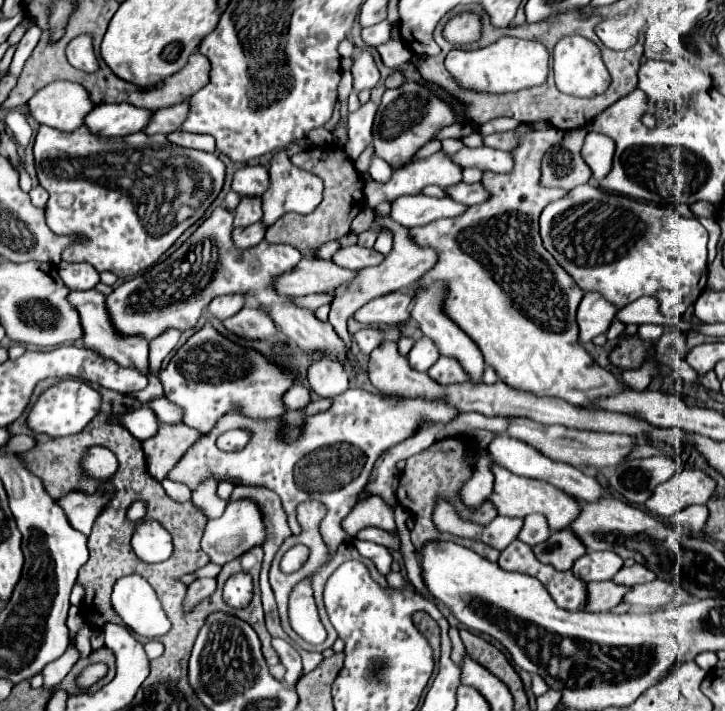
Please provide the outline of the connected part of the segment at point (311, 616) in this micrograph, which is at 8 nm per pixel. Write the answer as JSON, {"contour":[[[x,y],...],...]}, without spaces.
{"contour":[[[302,579],[290,593],[288,617],[292,629],[308,643],[322,643],[326,639],[326,629],[320,623],[316,603],[312,597],[310,579]]]}

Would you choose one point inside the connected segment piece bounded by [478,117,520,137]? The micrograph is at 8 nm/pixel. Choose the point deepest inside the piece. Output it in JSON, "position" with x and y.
{"position":[503,124]}

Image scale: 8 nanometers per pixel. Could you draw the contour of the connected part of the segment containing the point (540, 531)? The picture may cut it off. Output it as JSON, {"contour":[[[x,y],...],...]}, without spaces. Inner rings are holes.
{"contour":[[[530,515],[524,519],[524,527],[518,535],[520,541],[524,541],[526,545],[536,545],[536,543],[546,541],[546,537],[550,537],[550,529],[548,529],[544,517]]]}

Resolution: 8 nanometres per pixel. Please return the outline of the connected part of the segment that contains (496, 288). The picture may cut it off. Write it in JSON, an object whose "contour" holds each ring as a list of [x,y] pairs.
{"contour":[[[554,127],[546,131],[528,131],[526,137],[522,137],[522,141],[510,151],[514,157],[512,173],[484,171],[482,185],[488,191],[488,199],[484,203],[468,207],[458,217],[438,219],[422,227],[408,229],[416,245],[430,247],[438,253],[436,265],[426,271],[414,283],[414,287],[410,287],[410,291],[416,293],[418,289],[430,287],[434,283],[444,283],[446,297],[442,303],[442,311],[478,345],[486,365],[494,367],[504,383],[514,385],[514,389],[530,389],[538,395],[554,395],[570,401],[572,405],[590,407],[592,397],[608,397],[610,393],[618,393],[618,389],[622,389],[624,385],[610,371],[596,365],[578,343],[576,309],[584,293],[544,249],[538,233],[538,217],[542,209],[566,195],[566,191],[562,189],[542,189],[542,185],[538,185],[544,153],[550,147],[558,145],[564,135],[564,131]]]}

